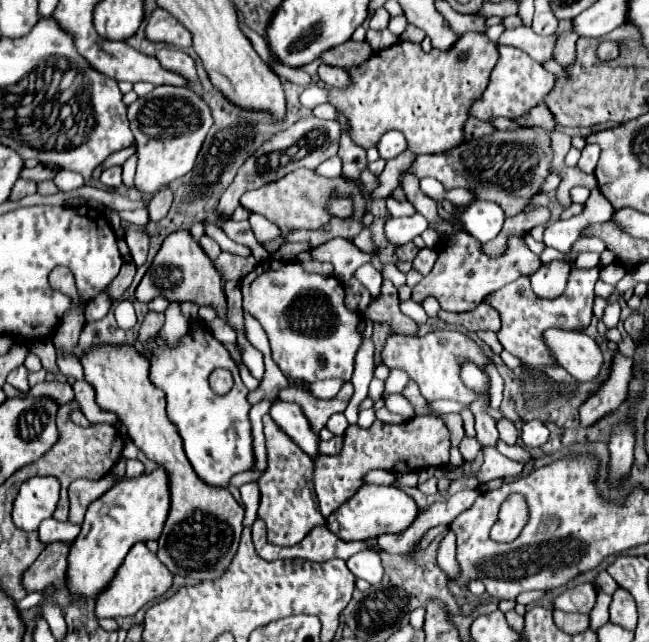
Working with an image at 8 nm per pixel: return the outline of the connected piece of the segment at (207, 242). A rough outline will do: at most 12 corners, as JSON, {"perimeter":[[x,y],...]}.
{"perimeter":[[203,235],[200,246],[210,259],[215,260],[222,252],[219,245]]}

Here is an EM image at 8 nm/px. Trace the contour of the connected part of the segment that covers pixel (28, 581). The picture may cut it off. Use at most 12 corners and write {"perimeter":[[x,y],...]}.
{"perimeter":[[46,545],[24,573],[26,593],[64,583],[70,545]]}

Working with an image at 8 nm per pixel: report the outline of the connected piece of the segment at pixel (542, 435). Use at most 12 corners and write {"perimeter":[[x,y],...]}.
{"perimeter":[[528,421],[522,439],[528,449],[542,447],[550,431],[542,421]]}

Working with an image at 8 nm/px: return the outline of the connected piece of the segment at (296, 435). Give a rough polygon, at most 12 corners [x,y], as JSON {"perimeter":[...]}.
{"perimeter":[[276,399],[270,417],[304,449],[318,455],[318,435],[296,403]]}

